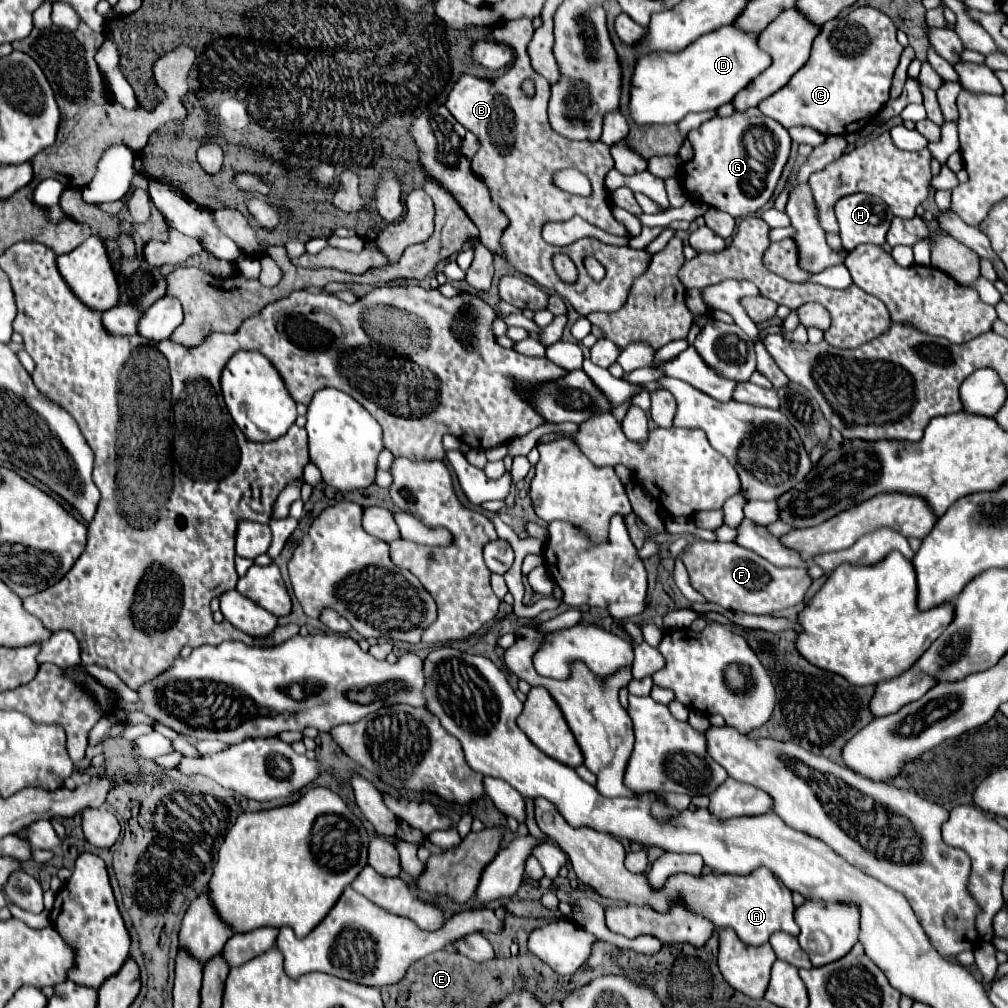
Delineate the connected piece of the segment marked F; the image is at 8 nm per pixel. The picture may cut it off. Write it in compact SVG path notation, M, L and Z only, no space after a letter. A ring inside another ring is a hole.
M695 541L681 559L689 571L691 585L699 593L703 593L707 601L751 615L769 615L773 611L783 611L803 603L805 593L813 583L807 569L775 567L769 561L753 555L751 551L737 547L735 543Z

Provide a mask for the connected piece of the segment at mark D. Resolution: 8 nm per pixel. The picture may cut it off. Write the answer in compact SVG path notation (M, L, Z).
M733 25L701 35L681 55L661 59L639 59L631 75L629 115L637 125L667 125L681 121L687 113L713 111L745 89L769 67L769 55L757 49L757 35L739 31Z

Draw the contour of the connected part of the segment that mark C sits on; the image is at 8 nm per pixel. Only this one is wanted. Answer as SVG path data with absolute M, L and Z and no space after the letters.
M857 7L847 17L835 17L827 21L819 35L813 41L811 55L807 63L791 77L791 81L779 89L775 95L759 103L759 111L775 121L779 121L785 129L795 125L811 127L823 135L849 135L861 131L867 123L871 123L887 99L889 99L889 87L895 73L895 67L899 65L903 47L895 39L895 25L893 21L873 7Z

